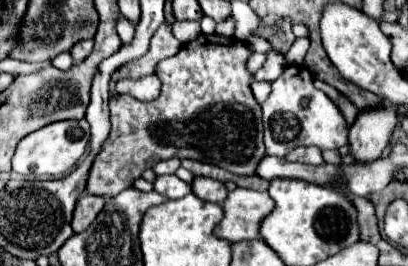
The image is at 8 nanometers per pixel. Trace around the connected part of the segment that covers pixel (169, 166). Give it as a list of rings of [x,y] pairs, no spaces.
[[[170,158],[170,160],[158,162],[154,166],[154,172],[156,172],[156,176],[162,176],[162,174],[174,174],[178,168],[180,168],[180,158]]]

